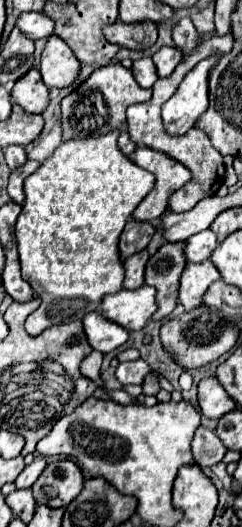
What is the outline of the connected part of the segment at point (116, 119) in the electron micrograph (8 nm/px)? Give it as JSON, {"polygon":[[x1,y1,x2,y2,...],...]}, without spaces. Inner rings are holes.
{"polygon":[[107,64,91,72,91,76,79,84,73,92,69,92,61,100,61,128,63,128,63,140,73,140,73,138,93,138,107,134,111,130,119,130,119,148,127,152,127,156,133,156,137,150,137,144,131,140,127,134,127,120,125,120,125,110,131,104,137,102,147,102,151,100,151,90,141,88,131,70,127,70,121,64]]}

